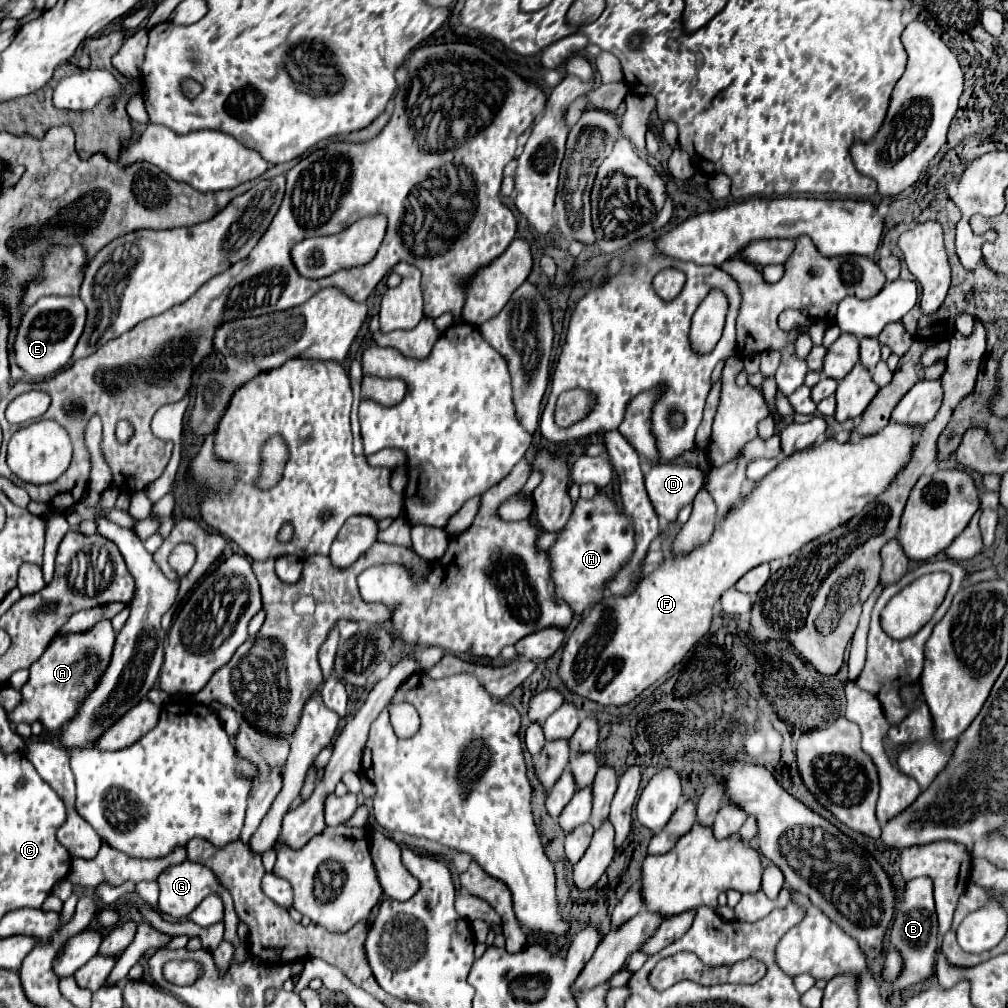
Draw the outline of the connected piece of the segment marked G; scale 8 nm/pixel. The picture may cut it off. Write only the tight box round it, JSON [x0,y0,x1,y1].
[157,860,227,918]

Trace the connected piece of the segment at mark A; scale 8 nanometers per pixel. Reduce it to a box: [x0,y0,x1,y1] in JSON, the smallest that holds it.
[9,620,115,730]

